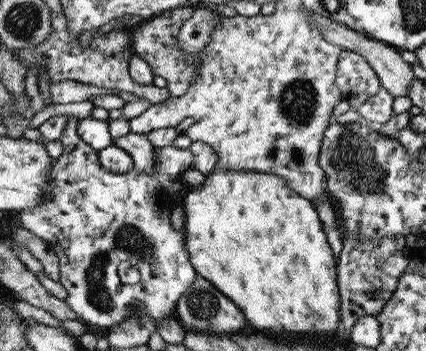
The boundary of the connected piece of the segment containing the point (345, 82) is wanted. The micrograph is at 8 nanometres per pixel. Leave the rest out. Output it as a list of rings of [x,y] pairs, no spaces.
[[[344,51],[337,63],[335,83],[349,99],[350,108],[356,110],[380,90],[380,80],[361,54]]]

